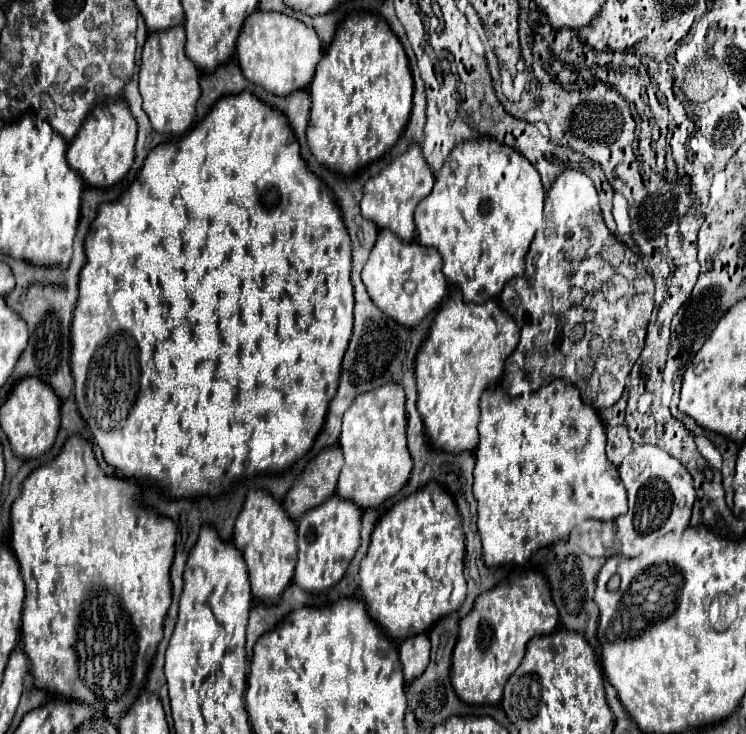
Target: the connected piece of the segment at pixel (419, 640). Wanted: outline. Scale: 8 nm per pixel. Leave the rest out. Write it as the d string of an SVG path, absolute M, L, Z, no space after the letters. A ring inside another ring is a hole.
M426 633L408 637L400 643L400 661L404 667L404 679L410 683L424 671L430 655L430 639Z

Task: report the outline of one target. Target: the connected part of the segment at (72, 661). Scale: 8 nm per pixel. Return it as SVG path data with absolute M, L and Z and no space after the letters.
M74 435L66 441L58 457L38 469L34 469L28 479L24 481L22 495L12 505L12 547L18 557L22 577L26 583L26 601L22 611L22 633L24 633L24 649L32 663L32 677L36 687L50 689L66 699L90 703L90 707L96 707L98 711L106 713L108 717L122 715L132 707L138 693L144 687L146 675L150 671L152 659L156 655L158 643L162 639L164 631L164 617L170 607L172 599L172 583L170 583L170 567L174 559L174 541L176 541L176 525L172 519L158 515L156 511L142 511L138 505L138 491L132 482L116 477L106 477L106 473L98 467L92 445L82 439L80 435Z

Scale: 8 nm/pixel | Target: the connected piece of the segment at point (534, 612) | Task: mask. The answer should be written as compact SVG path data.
M540 571L514 575L492 591L480 595L474 609L460 621L458 641L452 651L452 685L468 705L496 705L508 677L518 669L526 645L536 635L548 635L558 625L548 579Z

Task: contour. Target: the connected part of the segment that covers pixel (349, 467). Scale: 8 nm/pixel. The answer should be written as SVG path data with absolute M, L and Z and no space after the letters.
M384 383L354 399L344 413L340 449L344 467L340 471L336 493L342 499L352 499L360 509L378 507L388 497L396 495L410 477L412 459L406 447L406 409L404 391L396 383Z

